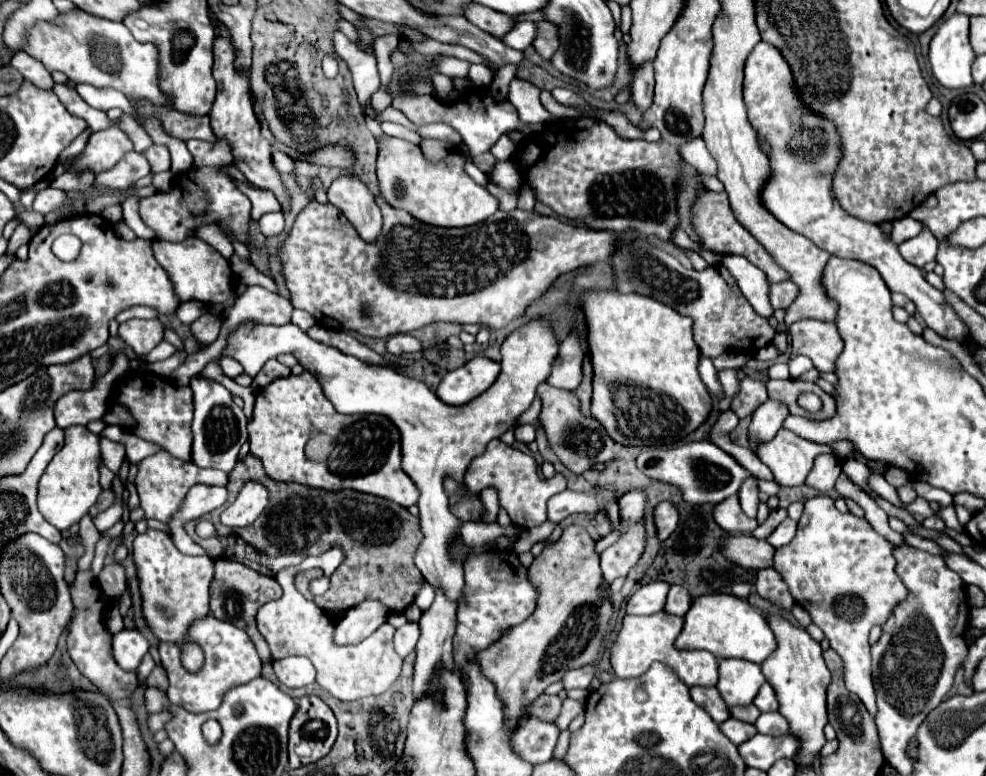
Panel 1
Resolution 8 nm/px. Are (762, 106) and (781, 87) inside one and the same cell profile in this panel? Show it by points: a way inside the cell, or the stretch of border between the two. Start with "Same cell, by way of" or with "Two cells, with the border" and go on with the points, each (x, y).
Same cell, by way of (774, 100)

